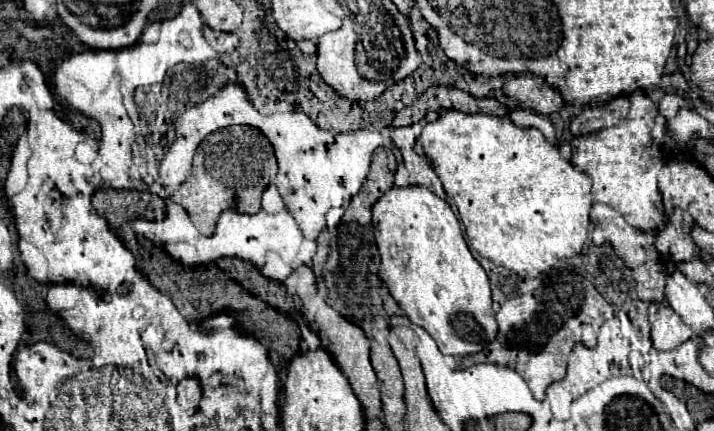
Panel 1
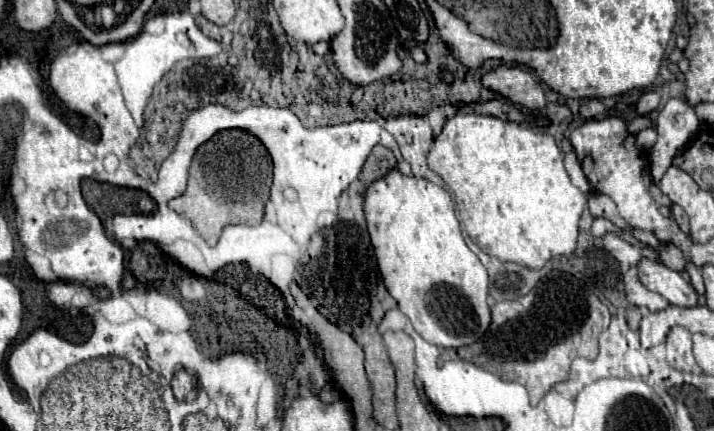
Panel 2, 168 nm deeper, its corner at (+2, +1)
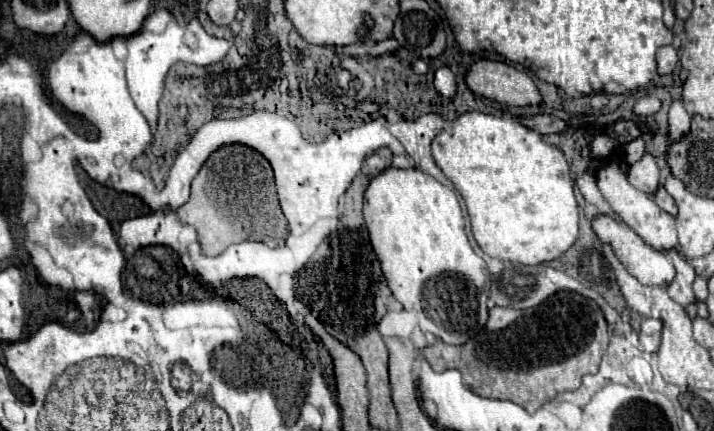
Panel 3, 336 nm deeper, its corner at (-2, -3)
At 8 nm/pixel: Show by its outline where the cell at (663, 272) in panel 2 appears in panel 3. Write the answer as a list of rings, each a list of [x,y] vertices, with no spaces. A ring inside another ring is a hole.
[[[598,214],[594,220],[592,220],[592,228],[594,228],[594,234],[598,236],[598,240],[606,242],[612,246],[616,258],[624,264],[624,268],[634,276],[638,278],[642,284],[646,286],[666,286],[668,282],[672,282],[672,278],[676,276],[674,272],[674,264],[670,262],[670,258],[664,254],[664,252],[658,252],[654,250],[652,246],[648,246],[630,226],[626,226],[624,222],[618,222],[614,220],[612,216],[608,214]]]

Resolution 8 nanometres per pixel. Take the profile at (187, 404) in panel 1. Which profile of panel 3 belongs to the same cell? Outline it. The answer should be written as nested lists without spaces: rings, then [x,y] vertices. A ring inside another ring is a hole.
[[[176,362],[172,366],[172,386],[176,390],[190,390],[192,378],[190,378],[190,366],[186,362]]]

